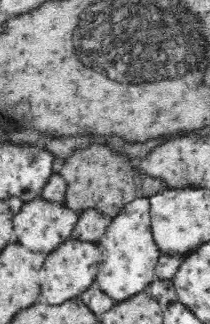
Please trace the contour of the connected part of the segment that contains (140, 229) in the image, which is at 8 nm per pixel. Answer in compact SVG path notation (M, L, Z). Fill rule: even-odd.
M135 199L129 205L124 205L123 211L111 217L111 223L97 243L102 249L97 283L101 291L117 302L134 297L141 291L145 292L145 287L157 278L156 263L162 251L155 243L149 225L149 201Z

